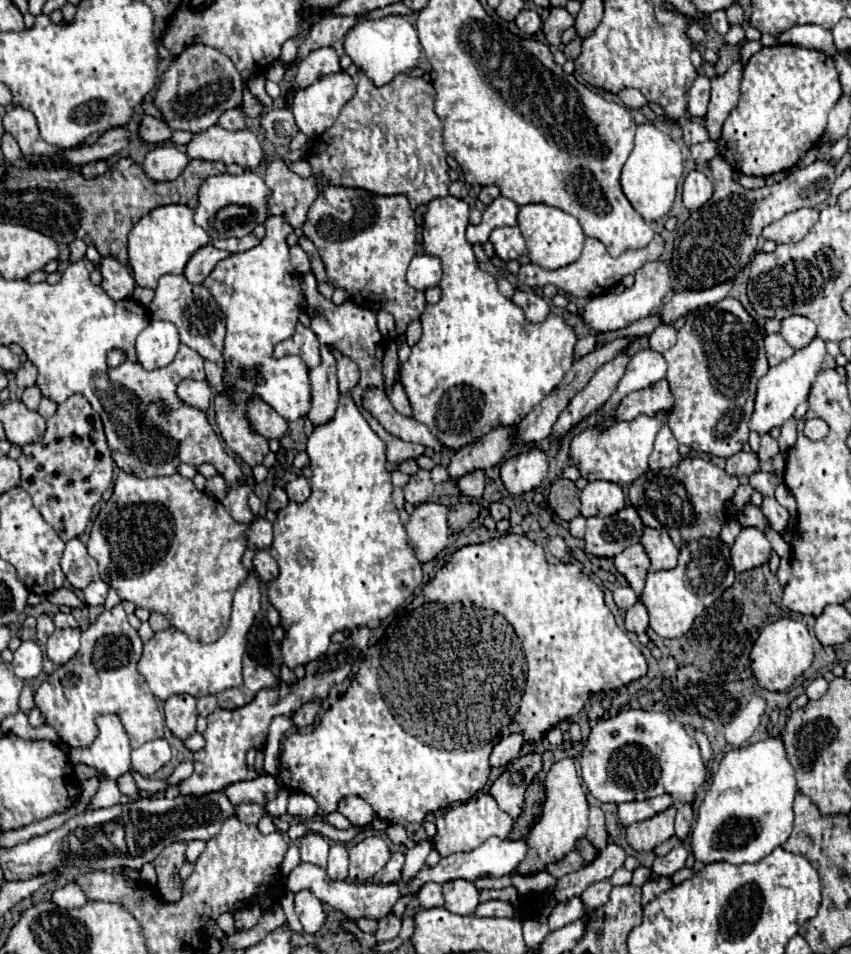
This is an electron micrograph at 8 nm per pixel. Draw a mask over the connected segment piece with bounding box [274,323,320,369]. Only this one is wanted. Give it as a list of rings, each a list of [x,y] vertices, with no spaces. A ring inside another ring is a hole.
[[[298,323],[294,335],[274,347],[274,357],[282,357],[282,355],[298,355],[310,369],[316,367],[320,363],[316,333],[312,333],[310,327]]]

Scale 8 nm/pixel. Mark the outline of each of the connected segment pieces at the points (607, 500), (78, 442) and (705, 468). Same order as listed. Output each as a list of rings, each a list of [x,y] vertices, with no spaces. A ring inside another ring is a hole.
[[[610,481],[588,483],[580,493],[580,501],[584,517],[600,517],[600,519],[618,513],[626,505],[626,497],[620,485]]]
[[[82,395],[68,397],[58,411],[46,419],[48,429],[42,441],[22,447],[18,465],[22,471],[22,489],[32,497],[36,509],[46,523],[64,539],[74,539],[84,533],[92,507],[112,483],[114,461],[106,445],[100,415]]]
[[[686,457],[680,465],[660,469],[658,473],[648,471],[630,485],[630,501],[636,507],[646,527],[666,531],[678,549],[686,541],[698,541],[700,537],[718,537],[722,525],[728,519],[726,505],[738,489],[738,479],[728,475],[702,457]]]

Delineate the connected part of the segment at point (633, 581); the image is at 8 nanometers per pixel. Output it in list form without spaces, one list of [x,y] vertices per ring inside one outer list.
[[[638,543],[638,545],[624,549],[620,555],[614,557],[614,565],[616,565],[618,573],[622,573],[626,577],[628,585],[636,591],[636,595],[640,595],[644,589],[644,579],[646,579],[648,567],[650,567],[650,559],[648,559],[644,547]]]

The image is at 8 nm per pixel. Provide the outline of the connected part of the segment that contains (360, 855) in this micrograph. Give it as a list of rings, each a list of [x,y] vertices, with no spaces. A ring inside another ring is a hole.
[[[370,835],[350,847],[350,873],[356,883],[370,881],[390,859],[390,847],[380,835]]]

